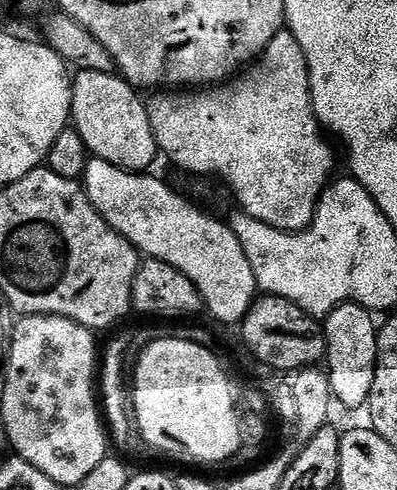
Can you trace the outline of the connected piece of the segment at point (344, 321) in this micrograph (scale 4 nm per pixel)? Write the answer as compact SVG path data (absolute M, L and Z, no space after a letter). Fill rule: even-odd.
M343 304L336 307L322 322L323 334L327 340L325 372L331 384L331 396L347 409L360 409L366 406L377 363L377 321L369 309L359 304Z

